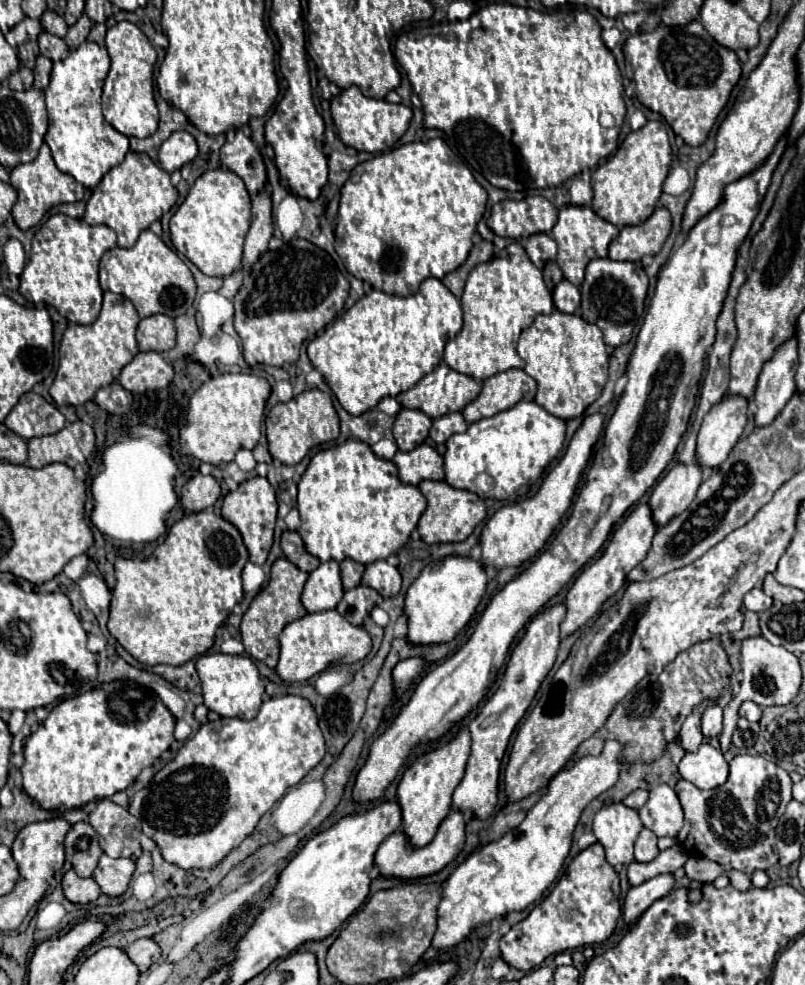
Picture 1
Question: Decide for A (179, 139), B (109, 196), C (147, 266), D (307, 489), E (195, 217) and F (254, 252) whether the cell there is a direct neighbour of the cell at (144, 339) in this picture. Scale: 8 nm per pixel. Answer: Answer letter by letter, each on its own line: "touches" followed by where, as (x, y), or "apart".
A: apart
B: apart
C: touches (158, 314)
D: apart
E: apart
F: apart

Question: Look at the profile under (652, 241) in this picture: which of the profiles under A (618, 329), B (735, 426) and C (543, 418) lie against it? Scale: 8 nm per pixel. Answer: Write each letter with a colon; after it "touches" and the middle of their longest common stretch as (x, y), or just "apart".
A: touches (624, 260)
B: apart
C: apart

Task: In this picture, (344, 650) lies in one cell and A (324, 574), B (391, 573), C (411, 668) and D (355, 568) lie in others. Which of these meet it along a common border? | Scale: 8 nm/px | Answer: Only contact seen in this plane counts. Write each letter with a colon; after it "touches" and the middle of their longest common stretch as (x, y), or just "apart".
A: touches (321, 610)
B: apart
C: apart
D: apart

